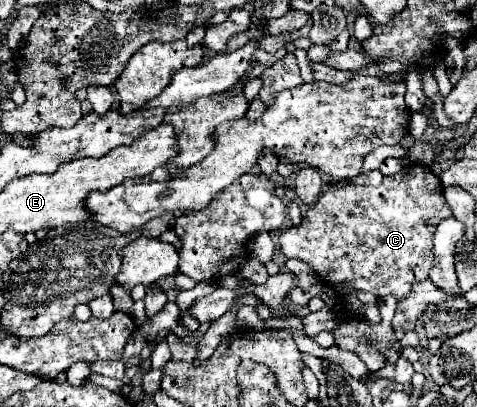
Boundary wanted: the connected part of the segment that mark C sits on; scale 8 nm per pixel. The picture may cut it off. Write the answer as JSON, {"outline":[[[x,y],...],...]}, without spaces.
{"outline":[[[419,164],[405,168],[409,170],[401,170],[395,176],[385,176],[379,186],[347,184],[323,192],[319,200],[305,212],[301,226],[291,226],[279,236],[281,252],[287,258],[307,262],[319,274],[321,282],[335,288],[337,310],[345,314],[357,314],[357,318],[365,318],[365,304],[357,298],[357,292],[371,292],[377,298],[393,294],[397,300],[403,300],[411,294],[413,284],[429,278],[433,268],[433,234],[437,224],[451,216],[451,210],[445,204],[441,180],[429,168]]]}

